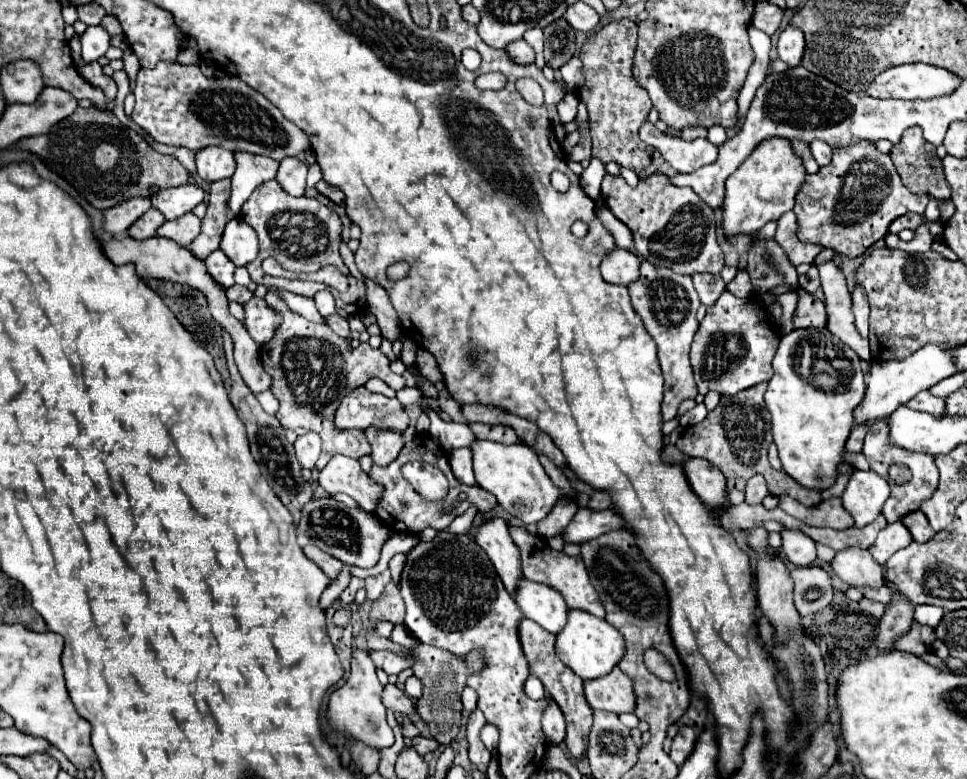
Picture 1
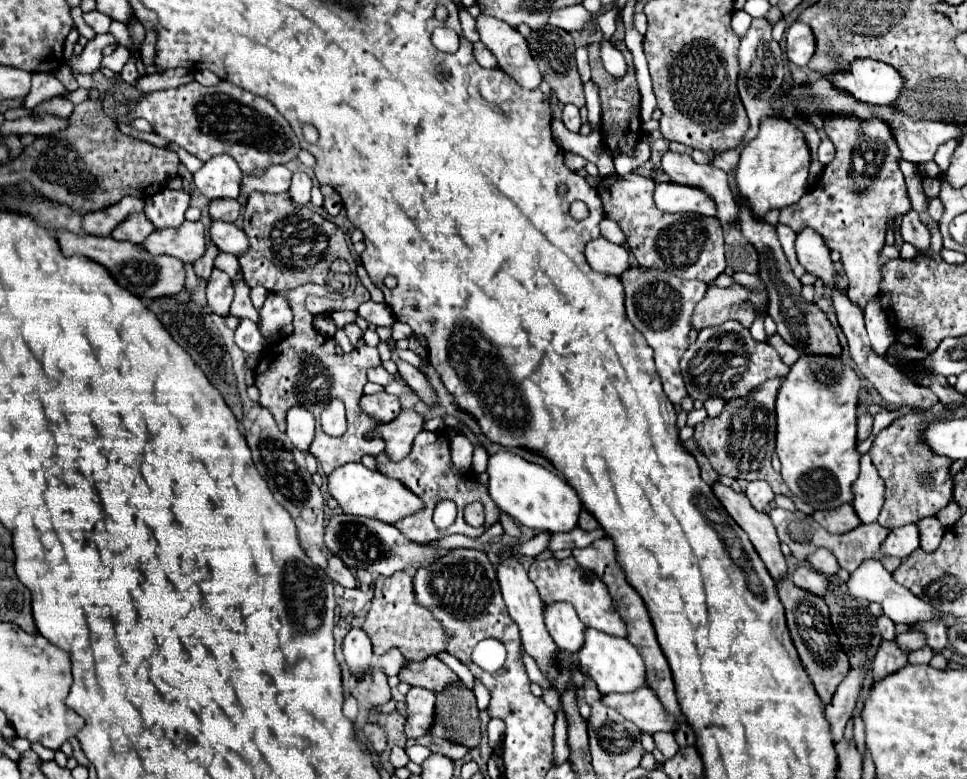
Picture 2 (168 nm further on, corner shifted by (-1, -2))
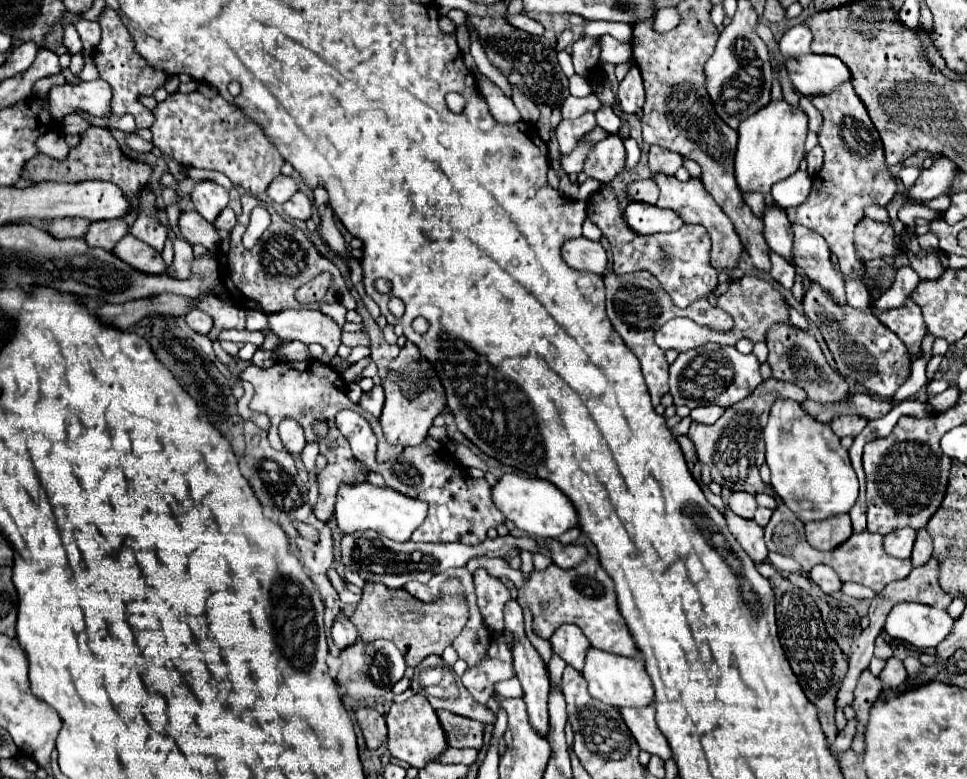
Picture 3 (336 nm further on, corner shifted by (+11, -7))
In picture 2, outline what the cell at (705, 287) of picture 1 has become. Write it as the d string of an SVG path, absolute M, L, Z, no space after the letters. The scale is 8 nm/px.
M711 284L705 298L695 306L691 326L695 330L703 330L727 320L737 320L743 328L749 328L757 314L767 314L767 304L767 290L753 290L741 284L717 288Z

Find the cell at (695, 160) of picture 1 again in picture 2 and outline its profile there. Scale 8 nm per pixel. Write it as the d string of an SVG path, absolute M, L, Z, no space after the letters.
M667 152L661 160L663 172L669 176L673 184L683 186L695 186L711 196L717 208L717 218L723 226L735 224L739 206L735 202L735 196L729 188L729 176L727 172L715 168L713 164L695 164L691 156L687 154L675 154Z

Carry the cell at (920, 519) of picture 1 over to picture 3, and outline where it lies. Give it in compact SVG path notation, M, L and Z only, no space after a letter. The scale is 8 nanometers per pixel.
M919 529L917 531L917 539L915 539L915 545L913 545L913 553L911 553L911 563L913 567L919 567L919 565L925 565L933 555L933 539L931 535L927 533L927 529Z

